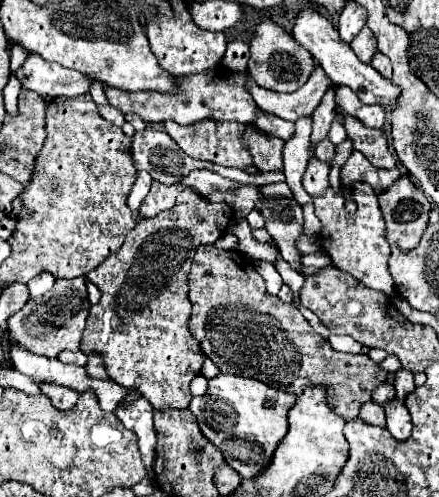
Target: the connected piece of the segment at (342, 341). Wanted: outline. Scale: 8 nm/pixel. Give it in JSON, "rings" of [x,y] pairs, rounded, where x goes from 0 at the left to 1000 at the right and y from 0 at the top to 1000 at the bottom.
{"rings":[[[754,674],[749,690],[759,702],[768,706],[786,706],[786,710],[841,710],[845,698],[822,694],[818,686],[809,686],[804,678],[772,678],[772,674]]]}

